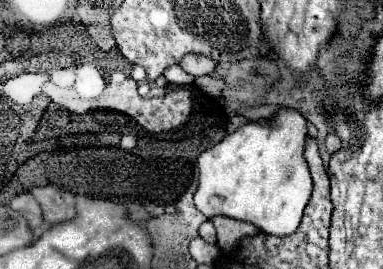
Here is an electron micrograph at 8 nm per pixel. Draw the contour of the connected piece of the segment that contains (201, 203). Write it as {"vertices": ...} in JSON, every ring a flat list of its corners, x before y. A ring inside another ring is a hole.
{"vertices":[[281,110,271,126,245,124,219,144,199,154,199,188,195,206,207,216,227,216,249,222,271,236,293,234,311,196,311,174,303,160,307,136,305,118,293,110]]}

